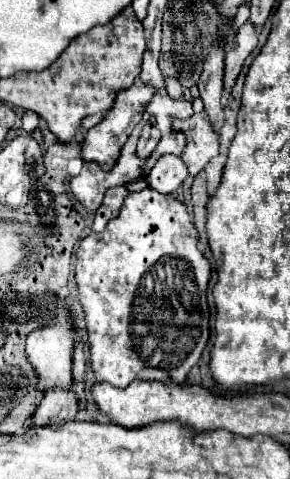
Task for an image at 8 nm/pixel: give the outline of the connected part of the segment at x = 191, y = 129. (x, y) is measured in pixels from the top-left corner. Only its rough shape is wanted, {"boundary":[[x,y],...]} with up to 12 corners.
{"boundary":[[202,113],[173,120],[186,135],[182,161],[196,177],[218,155],[220,137]]}

